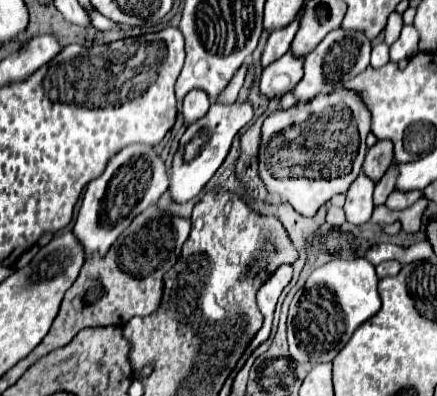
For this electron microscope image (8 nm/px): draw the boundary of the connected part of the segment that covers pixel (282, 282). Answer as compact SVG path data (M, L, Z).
M278 266L278 270L258 290L258 308L264 316L264 326L260 330L266 330L266 338L270 336L276 300L290 280L292 280L292 266Z

